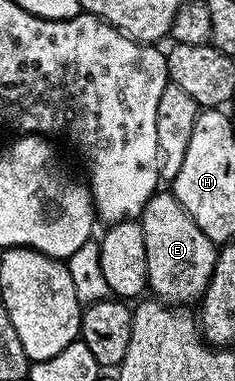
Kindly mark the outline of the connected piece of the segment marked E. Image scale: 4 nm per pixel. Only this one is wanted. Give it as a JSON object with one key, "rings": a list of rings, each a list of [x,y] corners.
{"rings":[[[158,190],[151,197],[139,223],[143,230],[143,243],[147,245],[148,291],[170,306],[196,305],[213,277],[218,245],[207,238],[199,226],[195,226],[195,218],[183,210],[169,190]]]}

